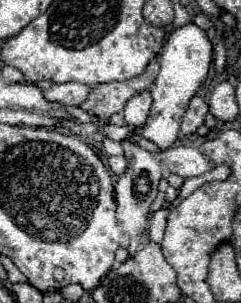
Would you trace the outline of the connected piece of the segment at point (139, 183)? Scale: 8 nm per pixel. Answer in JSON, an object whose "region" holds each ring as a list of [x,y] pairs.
{"region":[[[123,140],[121,144],[123,144],[123,150],[125,150],[125,158],[127,158],[127,170],[119,176],[119,180],[115,184],[117,220],[121,222],[125,234],[129,234],[129,238],[137,238],[137,236],[143,234],[143,230],[147,226],[149,206],[155,200],[155,196],[157,196],[157,186],[159,186],[159,180],[161,180],[161,166],[153,158],[151,152],[143,150],[135,142]]]}

